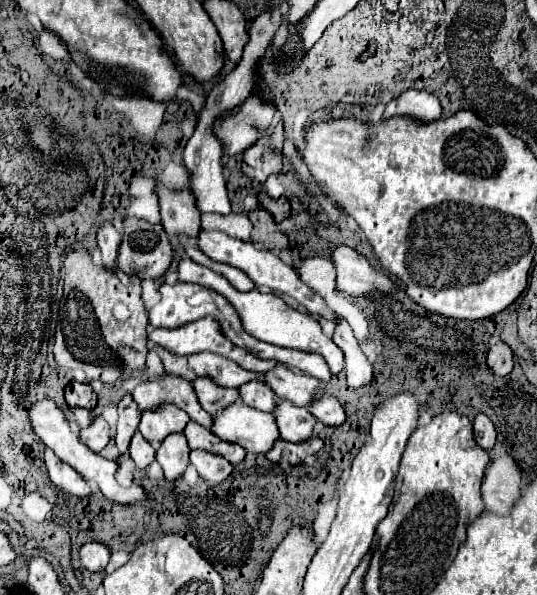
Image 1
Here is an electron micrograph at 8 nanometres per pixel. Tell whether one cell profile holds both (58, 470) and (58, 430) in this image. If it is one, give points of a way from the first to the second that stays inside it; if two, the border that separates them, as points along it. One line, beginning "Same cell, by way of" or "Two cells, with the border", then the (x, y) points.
Two cells, with the border (47, 448), (55, 452), (63, 462), (70, 464), (94, 487)

